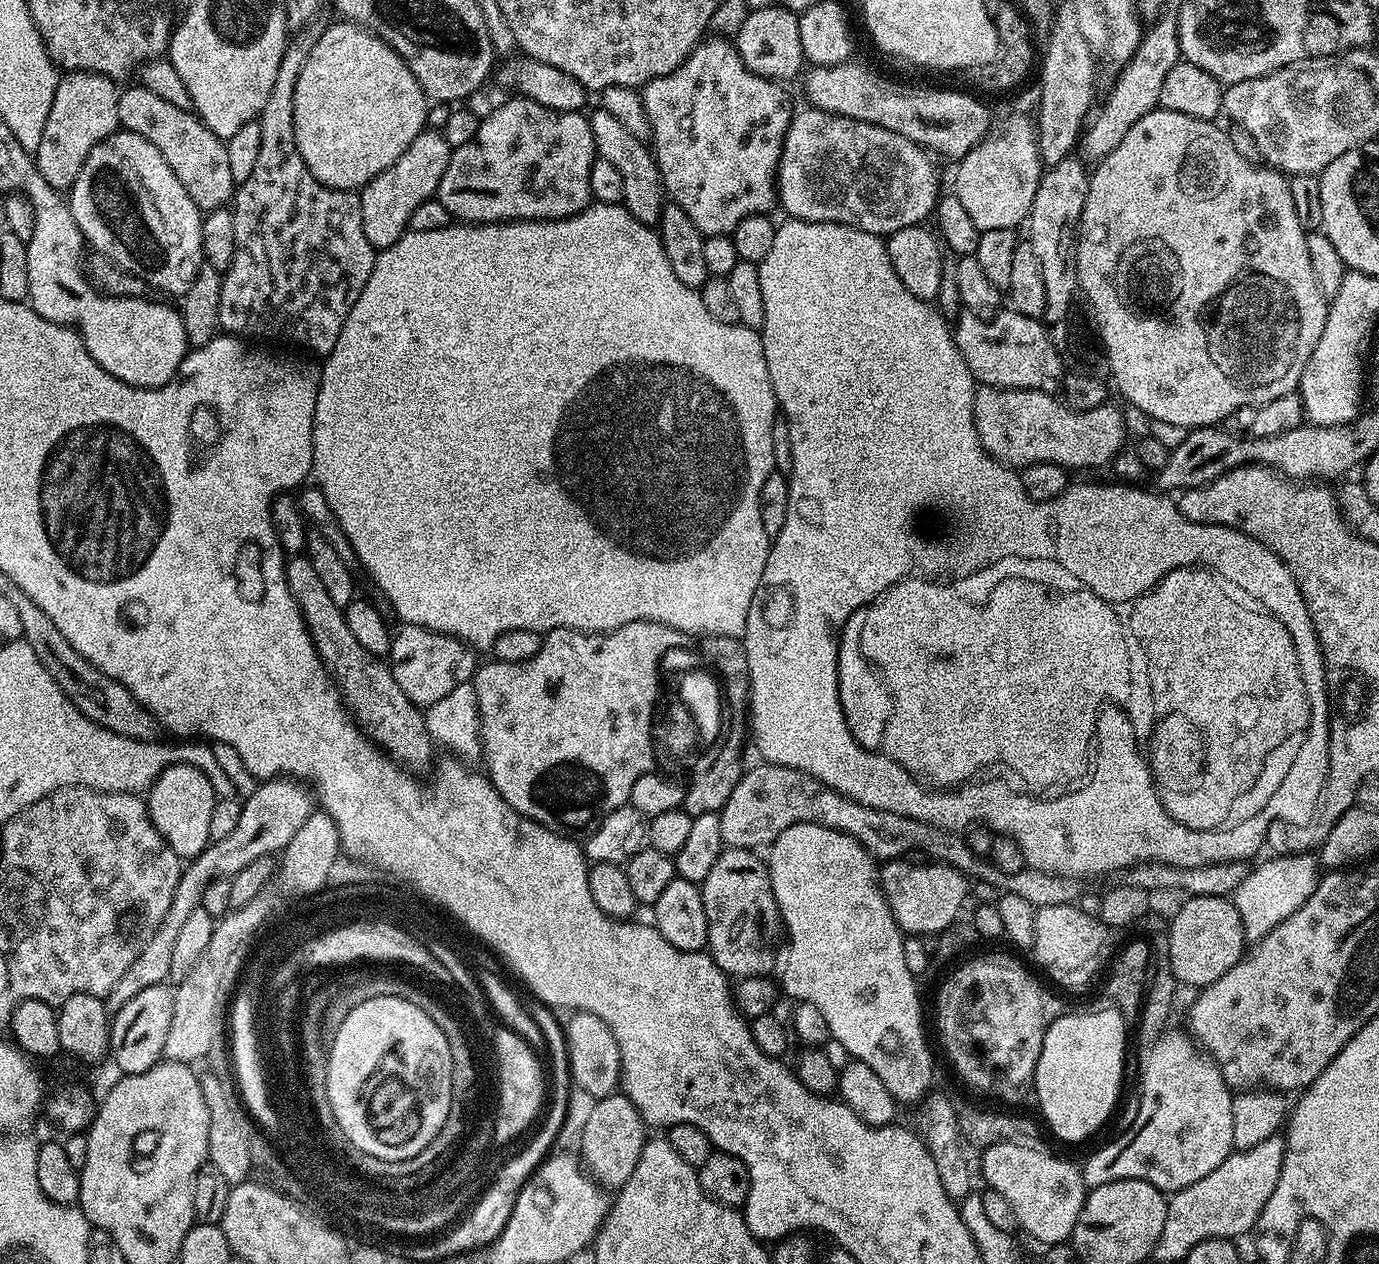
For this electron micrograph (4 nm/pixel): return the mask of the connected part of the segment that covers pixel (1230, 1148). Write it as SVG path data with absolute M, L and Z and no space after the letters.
M1187 1031L1161 1032L1150 1045L1148 1052L1140 1060L1140 1105L1136 1117L1125 1136L1117 1138L1113 1144L1100 1148L1085 1164L1082 1164L1084 1183L1089 1189L1102 1186L1106 1182L1119 1180L1141 1180L1165 1194L1180 1192L1186 1186L1194 1186L1201 1178L1206 1178L1234 1151L1234 1099L1233 1089L1222 1078L1220 1068L1207 1052L1201 1050Z

